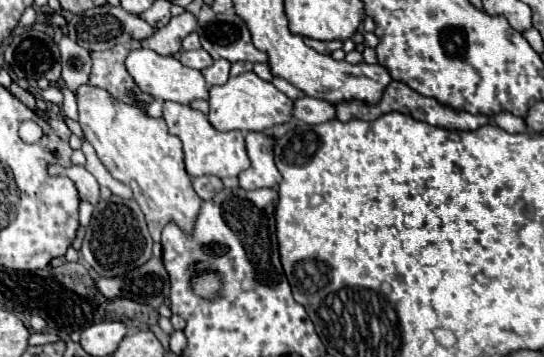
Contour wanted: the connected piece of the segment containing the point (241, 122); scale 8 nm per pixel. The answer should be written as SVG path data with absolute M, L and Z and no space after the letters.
M249 71L237 77L229 77L229 81L221 87L211 87L207 117L211 125L219 131L231 131L231 129L263 131L271 129L273 125L289 123L293 119L293 103L295 99L281 93L273 83L263 81L259 75Z

